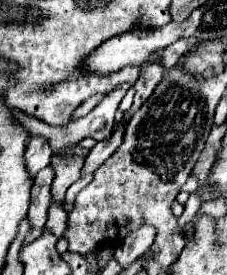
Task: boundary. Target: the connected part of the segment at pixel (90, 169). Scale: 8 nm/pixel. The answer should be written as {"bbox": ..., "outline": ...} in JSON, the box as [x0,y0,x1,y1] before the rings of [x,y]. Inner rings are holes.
{"bbox":[81,130,123,176],"outline":[[[115,130],[113,136],[111,136],[107,142],[97,142],[97,144],[89,150],[81,174],[83,174],[83,176],[85,176],[85,174],[93,174],[93,172],[95,172],[95,170],[121,146],[121,142],[123,142],[121,130]]]}

